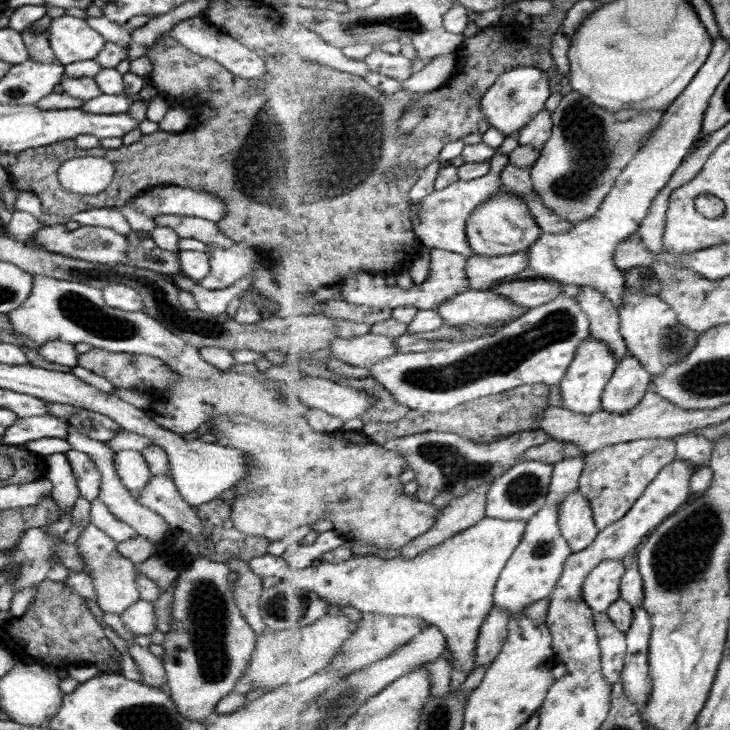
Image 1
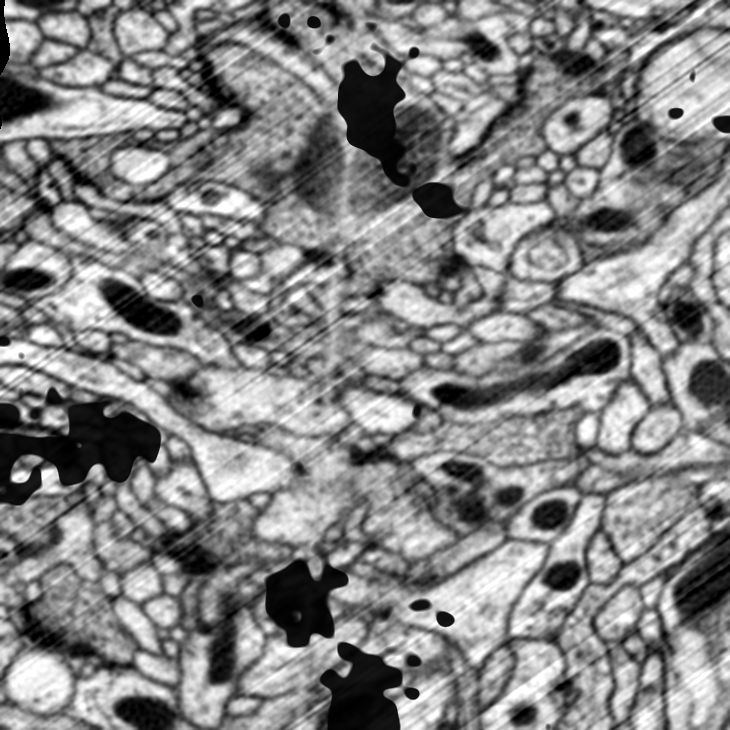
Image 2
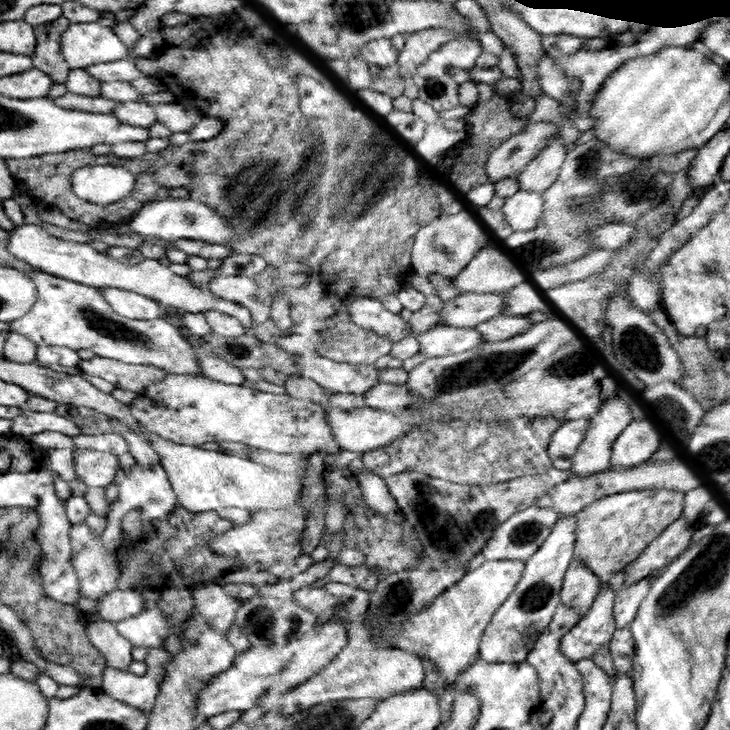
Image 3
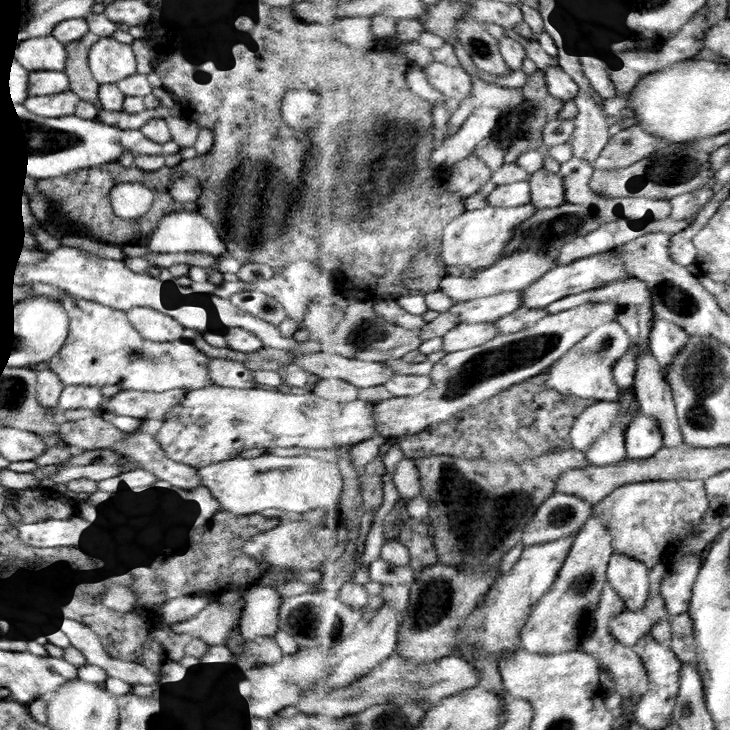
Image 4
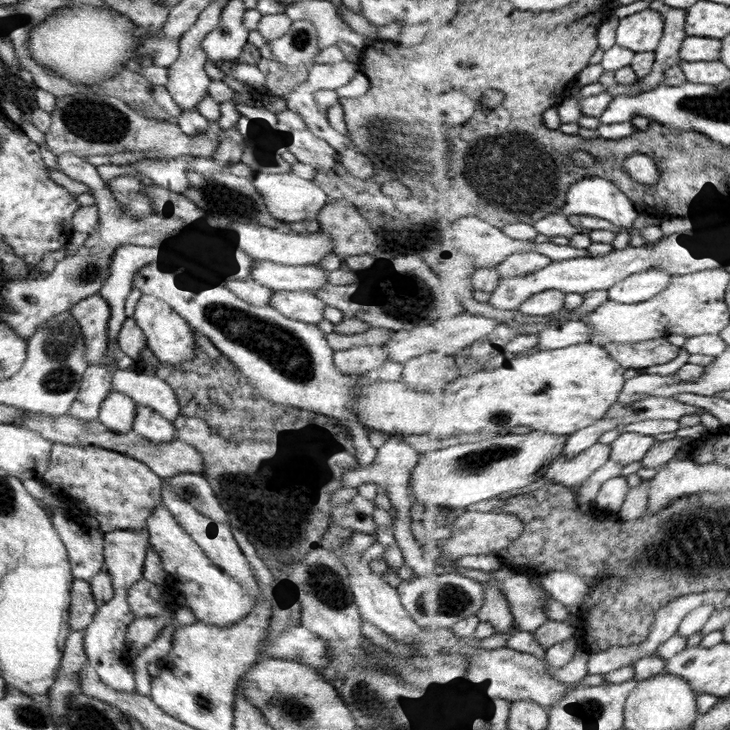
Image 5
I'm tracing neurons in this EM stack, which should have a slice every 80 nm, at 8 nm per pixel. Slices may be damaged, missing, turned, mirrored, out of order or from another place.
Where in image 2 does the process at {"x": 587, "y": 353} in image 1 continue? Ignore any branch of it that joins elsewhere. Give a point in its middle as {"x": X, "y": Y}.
{"x": 620, "y": 420}

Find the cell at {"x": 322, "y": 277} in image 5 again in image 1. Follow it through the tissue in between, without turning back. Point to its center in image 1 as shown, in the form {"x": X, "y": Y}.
{"x": 482, "y": 271}

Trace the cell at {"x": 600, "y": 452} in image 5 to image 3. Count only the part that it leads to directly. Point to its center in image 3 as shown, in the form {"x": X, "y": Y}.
{"x": 145, "y": 491}

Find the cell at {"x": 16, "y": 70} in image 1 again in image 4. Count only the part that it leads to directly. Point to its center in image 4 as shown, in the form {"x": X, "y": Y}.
{"x": 62, "y": 105}

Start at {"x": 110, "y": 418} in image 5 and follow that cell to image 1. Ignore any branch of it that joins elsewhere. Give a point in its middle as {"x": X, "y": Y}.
{"x": 632, "y": 382}

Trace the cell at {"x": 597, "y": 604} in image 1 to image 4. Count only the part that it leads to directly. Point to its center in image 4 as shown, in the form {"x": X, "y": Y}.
{"x": 630, "y": 627}

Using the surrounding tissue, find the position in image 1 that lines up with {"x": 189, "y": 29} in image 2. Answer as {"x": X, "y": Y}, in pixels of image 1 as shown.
{"x": 124, "y": 34}

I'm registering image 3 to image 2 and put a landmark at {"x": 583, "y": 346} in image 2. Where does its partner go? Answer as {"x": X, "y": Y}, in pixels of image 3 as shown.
{"x": 551, "y": 355}

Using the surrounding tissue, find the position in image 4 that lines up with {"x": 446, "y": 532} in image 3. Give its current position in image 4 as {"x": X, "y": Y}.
{"x": 481, "y": 518}

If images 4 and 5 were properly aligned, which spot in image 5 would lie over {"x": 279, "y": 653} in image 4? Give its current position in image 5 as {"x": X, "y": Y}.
{"x": 475, "y": 633}

